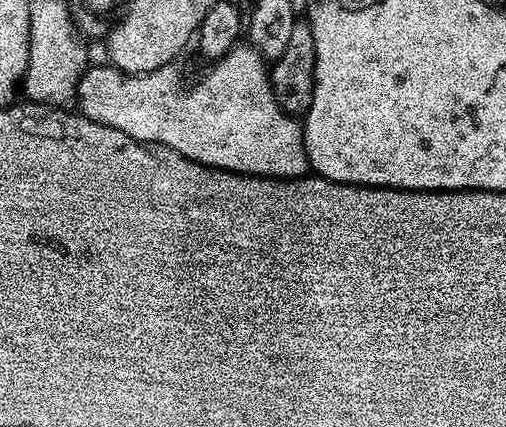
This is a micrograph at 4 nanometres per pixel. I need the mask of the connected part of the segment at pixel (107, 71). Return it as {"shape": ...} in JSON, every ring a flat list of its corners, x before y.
{"shape":[[236,44,225,56,214,59,208,66,211,67,208,70,201,71,190,82,183,75,183,70,179,67,179,64,162,66,148,74,127,74,110,64,104,64,104,66,91,64,88,65,87,69,83,71,82,76,79,78,74,105,77,107,78,113,83,114,97,124,105,124,109,128,117,128,121,132,125,132,130,138,136,138,136,140,144,144,168,146,177,152,181,152,189,160,200,162,202,166,212,166,218,170,228,170,234,174,252,174,258,178,304,177,308,173,309,167,307,165,307,153,305,152,305,144,303,143,303,128,300,119,296,115,286,114,281,108,281,104,277,104,277,100,273,96,273,88,271,87,271,75,269,73,268,63,255,51,254,46,250,44]]}

